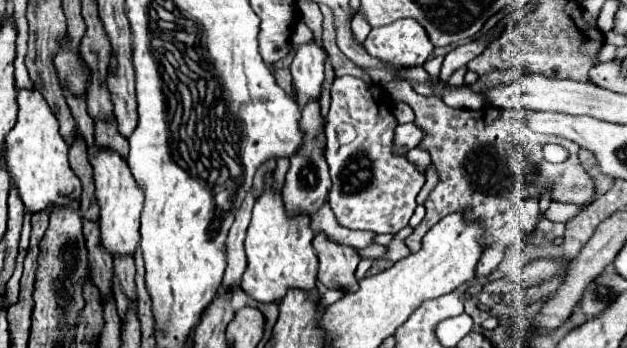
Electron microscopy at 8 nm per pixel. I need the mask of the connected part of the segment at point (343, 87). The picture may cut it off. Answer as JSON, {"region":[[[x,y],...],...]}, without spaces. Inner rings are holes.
{"region":[[[342,76],[334,80],[332,106],[326,124],[326,138],[328,138],[326,160],[332,174],[332,190],[328,204],[340,226],[350,230],[370,230],[374,234],[394,234],[400,232],[404,226],[408,226],[408,220],[416,210],[416,196],[424,186],[424,174],[418,172],[416,166],[406,160],[406,156],[392,154],[394,128],[396,128],[396,118],[392,116],[390,100],[380,86],[364,82],[354,76]],[[342,124],[350,124],[356,130],[356,138],[348,144],[342,144],[338,140],[338,126]]]}

